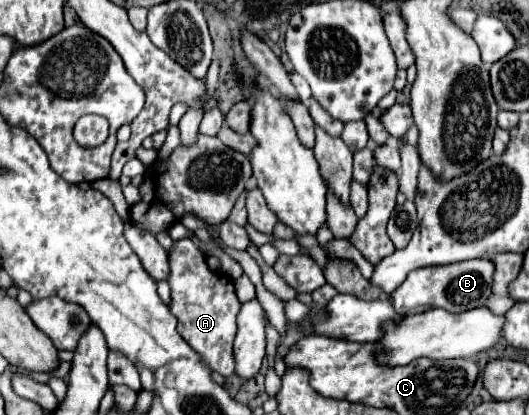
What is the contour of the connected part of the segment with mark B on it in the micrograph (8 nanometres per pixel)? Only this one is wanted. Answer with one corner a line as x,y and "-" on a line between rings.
468,259
450,265
420,267
410,271
406,281
396,287
396,291
388,293
388,299
398,315
420,313
428,307
442,307
450,313
464,313
486,303
492,289
492,271
494,267
490,259

